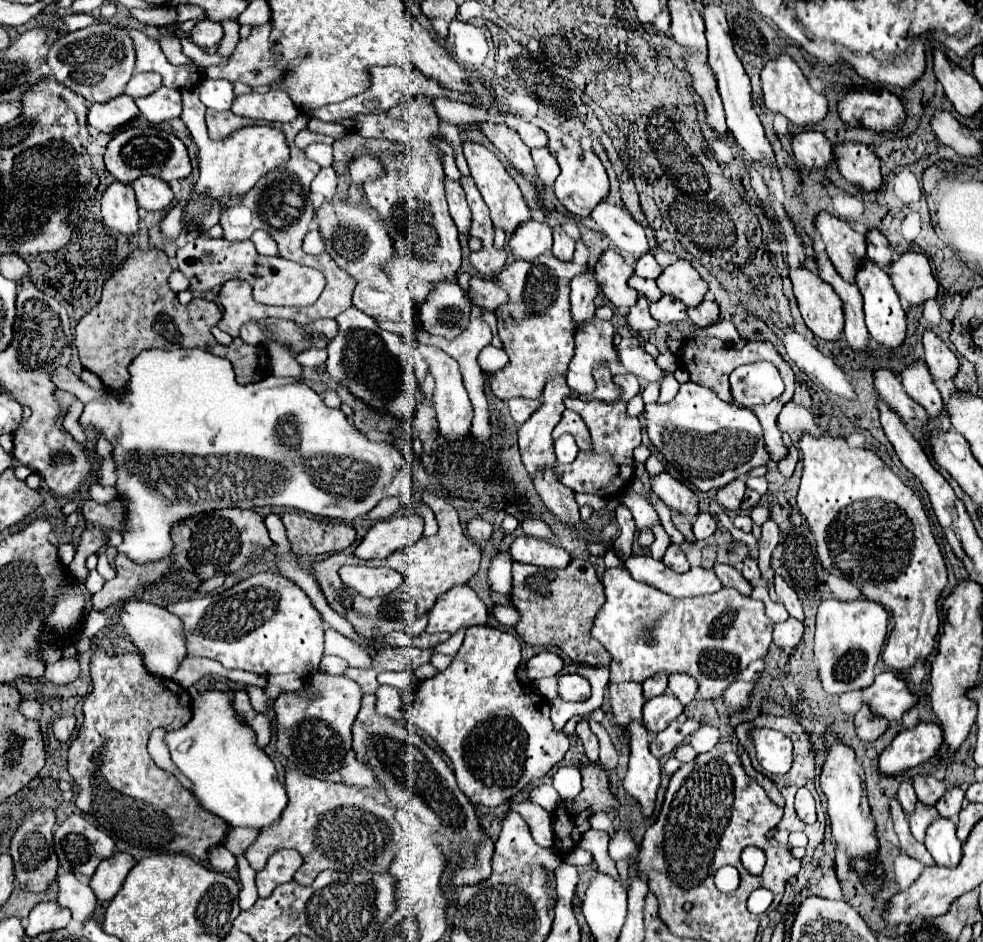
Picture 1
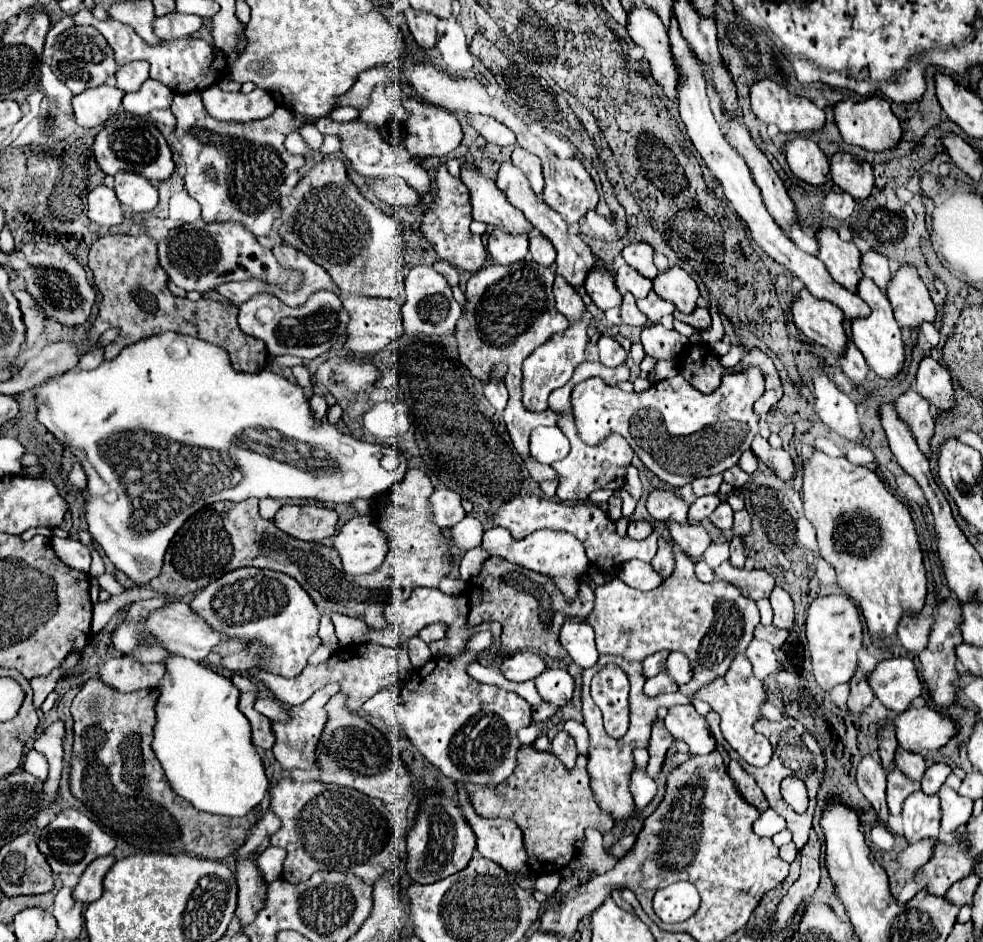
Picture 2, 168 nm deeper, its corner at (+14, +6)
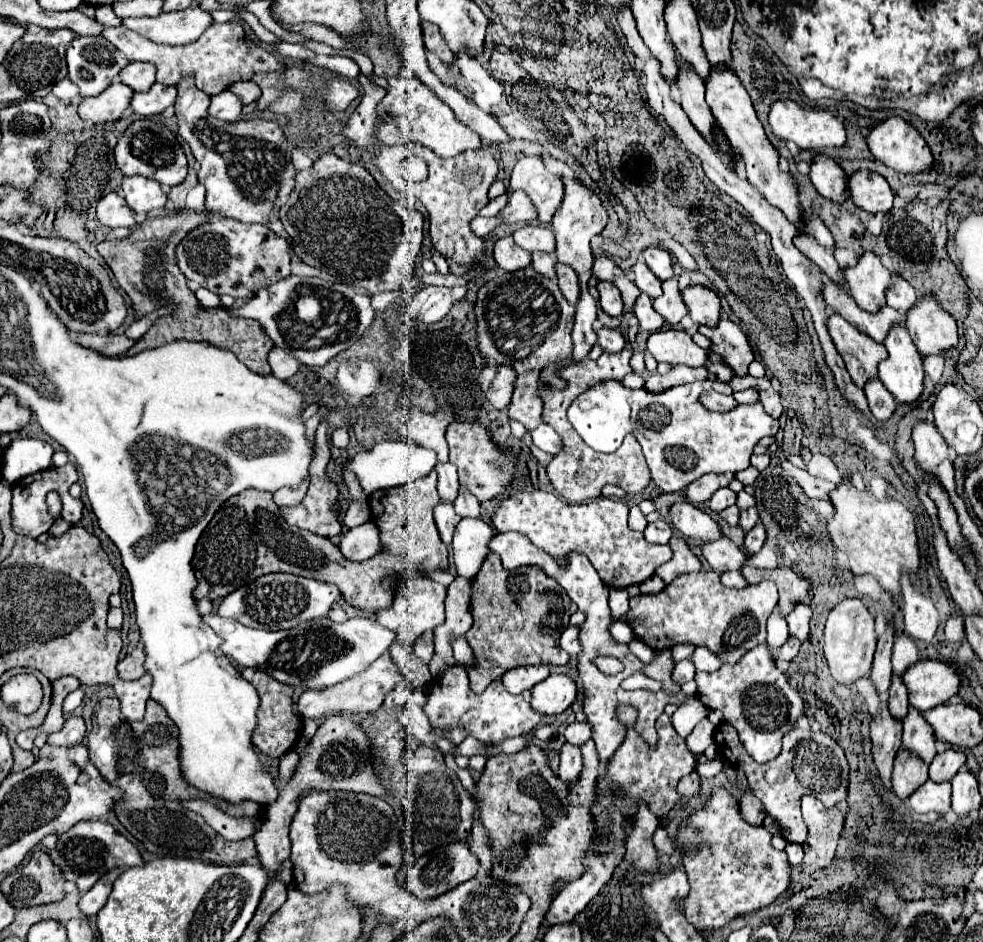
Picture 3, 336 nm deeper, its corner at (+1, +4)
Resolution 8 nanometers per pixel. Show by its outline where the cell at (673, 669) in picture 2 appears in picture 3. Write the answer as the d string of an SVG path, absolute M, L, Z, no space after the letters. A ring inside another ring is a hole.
M702 646L694 650L694 654L692 654L690 660L694 662L694 666L696 666L698 672L714 672L714 670L718 670L722 666L720 658L716 658L710 650L706 650Z

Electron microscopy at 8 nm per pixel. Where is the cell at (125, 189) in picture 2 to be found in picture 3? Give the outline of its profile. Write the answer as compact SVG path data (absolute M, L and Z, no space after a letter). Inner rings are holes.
M126 176L122 180L122 194L134 212L150 212L166 206L166 192L152 178Z

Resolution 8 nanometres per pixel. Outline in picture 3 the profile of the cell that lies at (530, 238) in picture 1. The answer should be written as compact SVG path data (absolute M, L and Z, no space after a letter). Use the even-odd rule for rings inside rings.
M504 236L504 238L496 240L496 244L494 244L494 260L506 272L514 272L514 270L530 266L532 258L530 258L530 252L522 250L512 240L512 236Z

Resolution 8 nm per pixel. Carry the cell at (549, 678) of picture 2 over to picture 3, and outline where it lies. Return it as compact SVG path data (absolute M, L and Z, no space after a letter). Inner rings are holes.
M550 674L532 688L532 706L542 714L560 714L576 700L576 682L564 674Z

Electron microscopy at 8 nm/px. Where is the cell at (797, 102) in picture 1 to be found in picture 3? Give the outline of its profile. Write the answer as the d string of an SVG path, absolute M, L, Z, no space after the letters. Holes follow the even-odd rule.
M778 100L772 104L770 114L768 114L772 132L782 138L782 140L792 140L798 144L798 148L802 150L812 150L812 152L820 152L824 148L838 148L846 142L846 130L844 124L828 110L820 110L820 108L802 108L798 106L794 100Z

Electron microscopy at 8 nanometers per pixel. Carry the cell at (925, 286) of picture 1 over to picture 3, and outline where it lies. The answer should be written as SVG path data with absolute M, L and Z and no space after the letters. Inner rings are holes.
M928 294L918 298L918 302L906 312L906 328L922 356L940 354L942 350L952 350L958 344L954 318Z

